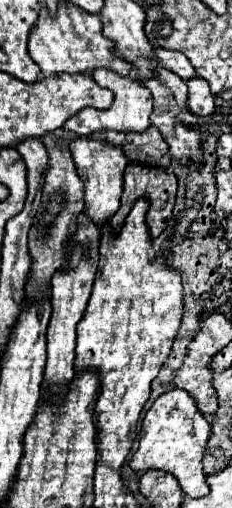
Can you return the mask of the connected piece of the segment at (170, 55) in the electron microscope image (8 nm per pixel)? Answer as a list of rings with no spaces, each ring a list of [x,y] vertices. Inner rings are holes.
[[[157,49],[157,59],[161,61],[161,65],[173,73],[177,73],[181,79],[193,79],[195,77],[195,67],[191,65],[191,61],[181,53],[181,51],[173,51],[173,49]]]

